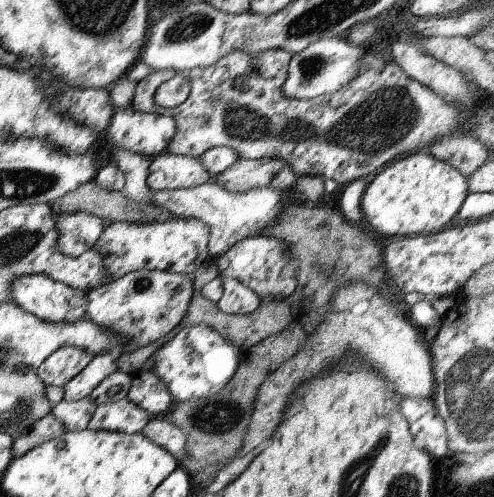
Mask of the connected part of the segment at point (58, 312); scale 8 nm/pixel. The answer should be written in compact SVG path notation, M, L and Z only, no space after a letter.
M43 274L18 277L12 283L11 290L14 302L25 311L34 314L40 320L49 323L75 323L86 318L88 306L87 293L82 289L75 289L62 282L53 281Z

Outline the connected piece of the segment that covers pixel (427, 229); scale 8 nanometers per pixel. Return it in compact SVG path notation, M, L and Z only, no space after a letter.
M423 150L396 160L368 183L361 196L361 214L384 236L427 235L442 230L469 195L467 178L451 164Z

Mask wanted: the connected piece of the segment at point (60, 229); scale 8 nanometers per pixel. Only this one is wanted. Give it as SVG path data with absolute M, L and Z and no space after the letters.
M73 212L55 215L57 220L57 249L66 256L77 257L90 250L102 234L106 222L98 216Z

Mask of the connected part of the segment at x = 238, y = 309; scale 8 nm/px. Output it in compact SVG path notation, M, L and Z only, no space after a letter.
M222 276L222 298L217 302L220 311L233 315L252 313L262 300L258 294L232 276Z

